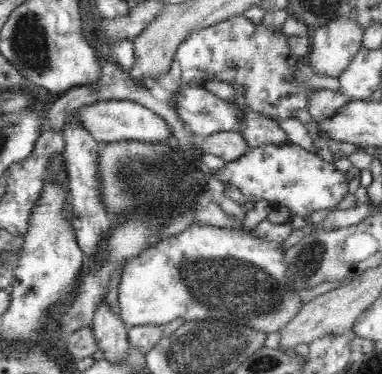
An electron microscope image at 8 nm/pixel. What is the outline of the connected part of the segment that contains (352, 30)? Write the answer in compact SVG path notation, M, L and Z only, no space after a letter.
M348 16L329 21L314 29L306 63L320 75L339 77L362 49L365 29Z

